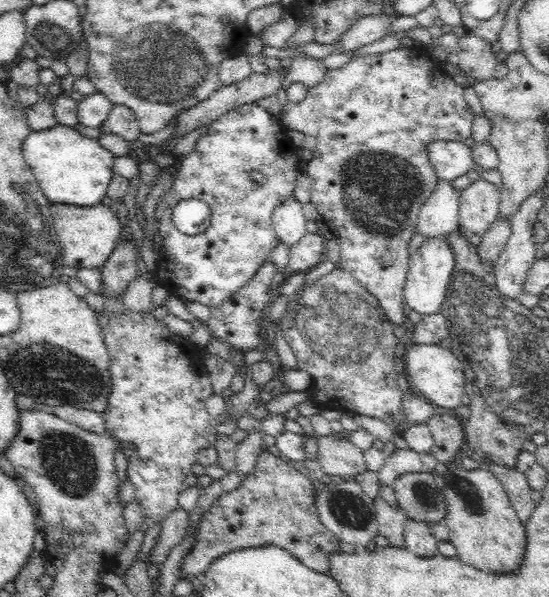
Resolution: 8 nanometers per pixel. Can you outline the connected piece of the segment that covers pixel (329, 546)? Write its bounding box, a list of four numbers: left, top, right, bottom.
[181,450,341,578]

